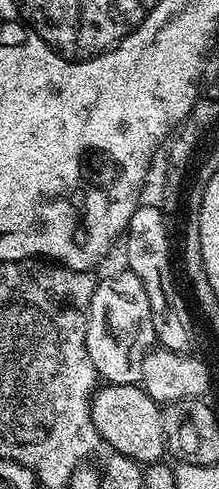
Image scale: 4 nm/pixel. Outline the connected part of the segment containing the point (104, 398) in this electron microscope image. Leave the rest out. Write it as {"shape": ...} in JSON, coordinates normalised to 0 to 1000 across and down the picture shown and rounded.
{"shape":[[[479,785],[425,804],[416,855],[443,885],[539,933],[575,933],[648,953],[712,949],[758,930],[744,834],[626,785]]]}

